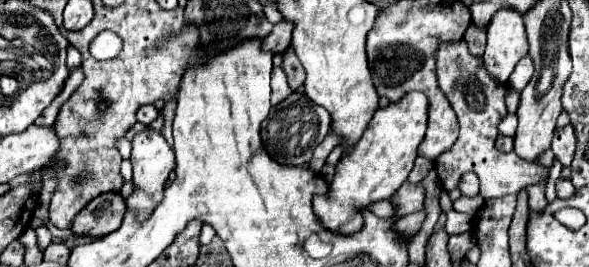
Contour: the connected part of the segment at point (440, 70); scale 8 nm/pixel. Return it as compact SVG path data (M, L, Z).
M466 41L442 45L442 49L436 53L436 75L440 89L448 97L460 121L460 135L456 143L436 159L434 167L446 191L458 187L458 181L466 171L474 171L480 177L480 191L484 199L502 197L506 193L518 193L526 185L534 185L540 179L548 177L550 169L522 161L514 151L502 153L494 147L498 137L498 123L508 113L504 103L506 87L494 85L494 81L490 81L490 75L486 73L482 61L470 57Z

